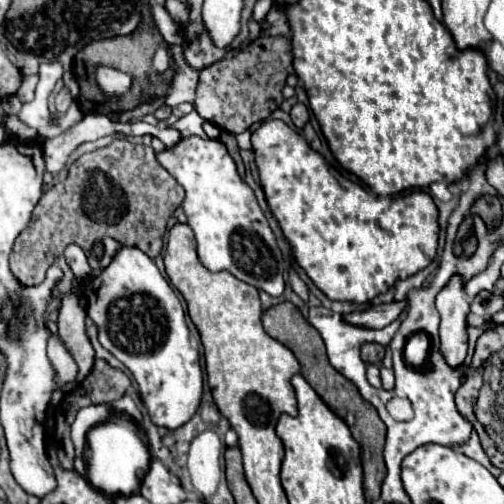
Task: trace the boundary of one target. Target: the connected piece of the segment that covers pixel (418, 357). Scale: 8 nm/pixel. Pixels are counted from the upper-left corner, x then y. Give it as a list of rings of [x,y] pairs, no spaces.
[[[416,332],[410,336],[405,348],[404,358],[413,368],[425,368],[425,362],[429,362],[429,336],[425,332]]]

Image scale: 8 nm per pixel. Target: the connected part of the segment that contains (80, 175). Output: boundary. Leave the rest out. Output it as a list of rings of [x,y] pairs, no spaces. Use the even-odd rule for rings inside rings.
[[[115,138],[105,148],[77,158],[67,178],[49,188],[33,210],[33,220],[15,240],[11,270],[25,286],[35,286],[45,278],[47,268],[63,254],[67,244],[77,242],[89,250],[97,240],[111,236],[123,246],[137,246],[147,256],[159,256],[163,234],[173,210],[183,202],[185,190],[155,160],[155,150]],[[89,204],[89,210],[83,206]],[[91,212],[91,216],[89,216]]]

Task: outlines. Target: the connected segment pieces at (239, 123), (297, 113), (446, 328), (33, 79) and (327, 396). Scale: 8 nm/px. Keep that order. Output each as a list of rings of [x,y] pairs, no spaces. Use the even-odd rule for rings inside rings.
[[[259,36],[237,50],[233,58],[223,58],[221,62],[201,70],[195,110],[207,122],[217,124],[231,134],[241,134],[253,122],[263,122],[275,108],[281,106],[281,90],[289,74],[293,74],[291,40],[287,36]]]
[[[297,102],[297,104],[291,108],[289,114],[291,114],[291,120],[293,120],[293,124],[295,124],[297,128],[303,128],[305,122],[309,120],[309,110],[307,110],[307,106],[301,104],[301,102]]]
[[[451,278],[449,286],[437,294],[437,310],[441,314],[441,352],[449,366],[459,366],[467,354],[467,314],[469,302],[465,294],[465,282]]]
[[[29,76],[29,78],[23,78],[19,90],[17,90],[17,98],[25,104],[25,102],[31,102],[33,100],[33,94],[35,94],[35,86],[37,86],[37,76]]]
[[[281,302],[271,306],[263,312],[263,326],[267,334],[287,346],[301,364],[301,374],[313,386],[313,390],[323,398],[323,402],[351,426],[353,438],[361,446],[361,460],[363,460],[363,478],[365,478],[365,498],[367,502],[375,502],[381,494],[381,482],[385,480],[385,462],[383,462],[383,444],[385,444],[385,424],[381,422],[377,410],[361,398],[359,390],[355,388],[355,402],[353,402],[353,382],[349,382],[343,374],[339,374],[327,360],[325,344],[317,330],[301,316],[299,308],[291,302]]]

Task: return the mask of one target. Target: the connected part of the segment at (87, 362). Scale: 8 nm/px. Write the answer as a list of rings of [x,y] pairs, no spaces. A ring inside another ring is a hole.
[[[67,294],[63,296],[59,314],[59,338],[79,366],[75,380],[85,380],[93,366],[93,346],[85,334],[85,298]]]

